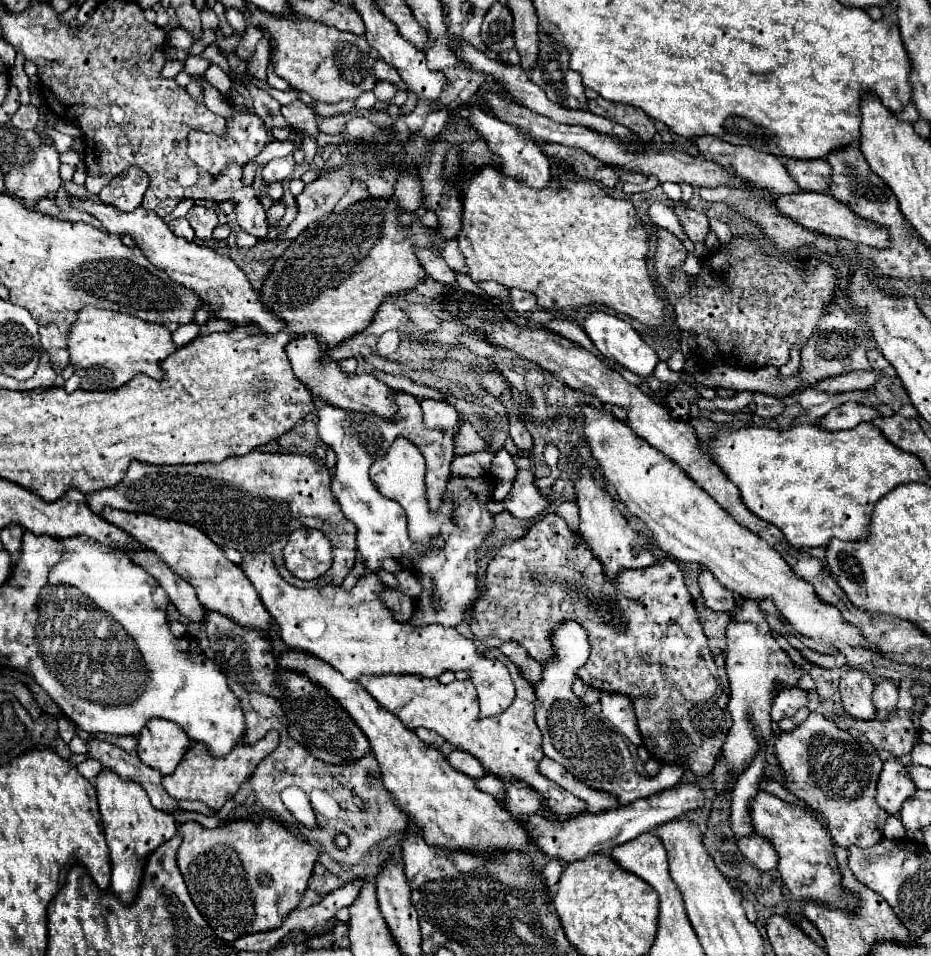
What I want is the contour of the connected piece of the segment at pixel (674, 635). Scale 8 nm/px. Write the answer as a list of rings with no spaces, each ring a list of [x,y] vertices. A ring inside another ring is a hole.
[[[548,513],[524,537],[498,543],[496,555],[490,561],[484,579],[486,593],[474,603],[470,625],[472,633],[486,647],[500,647],[504,641],[514,639],[530,653],[532,659],[544,663],[552,655],[548,641],[550,631],[562,619],[576,619],[586,627],[592,647],[586,665],[578,669],[578,677],[600,691],[620,691],[632,695],[638,729],[648,753],[662,763],[684,763],[686,769],[690,769],[698,779],[704,777],[706,767],[712,767],[716,761],[716,751],[720,751],[732,719],[726,709],[728,693],[720,683],[718,667],[708,649],[706,635],[676,561],[660,559],[656,565],[646,569],[620,571],[616,585],[610,585],[604,579],[600,561],[592,555],[584,539],[578,533],[572,533],[560,515]],[[670,719],[678,721],[690,735],[688,749],[674,751],[672,737],[668,733]]]

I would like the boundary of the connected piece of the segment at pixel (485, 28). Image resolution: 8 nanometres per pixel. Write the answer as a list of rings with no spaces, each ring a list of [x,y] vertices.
[[[494,3],[490,7],[482,23],[482,39],[496,55],[514,49],[514,19],[506,5]]]

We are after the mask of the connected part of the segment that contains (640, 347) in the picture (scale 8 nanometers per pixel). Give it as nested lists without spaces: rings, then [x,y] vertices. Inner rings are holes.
[[[592,311],[592,313],[588,313],[584,317],[584,325],[582,327],[584,327],[584,331],[588,333],[588,337],[592,339],[592,343],[598,347],[598,351],[604,357],[620,363],[622,367],[630,369],[632,373],[648,377],[648,375],[652,375],[656,363],[660,361],[658,355],[656,355],[656,351],[636,333],[636,329],[628,321],[624,321],[620,317],[614,317],[614,315],[604,313],[604,311]]]

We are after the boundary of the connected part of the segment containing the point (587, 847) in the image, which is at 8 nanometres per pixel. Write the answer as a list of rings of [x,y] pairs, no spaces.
[[[674,785],[662,793],[656,793],[646,799],[638,799],[630,805],[624,805],[614,811],[590,815],[590,813],[580,813],[574,819],[566,819],[566,823],[546,823],[546,819],[530,819],[534,827],[526,827],[530,833],[530,839],[552,859],[560,859],[564,863],[582,859],[590,853],[606,853],[610,855],[610,849],[616,845],[622,845],[642,833],[648,833],[652,827],[658,827],[666,821],[674,821],[682,813],[702,807],[704,805],[704,795],[698,785]]]

